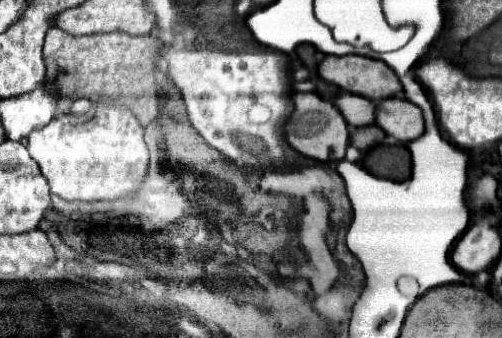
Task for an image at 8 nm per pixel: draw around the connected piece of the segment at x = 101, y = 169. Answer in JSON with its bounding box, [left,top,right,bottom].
[27,104,149,202]

